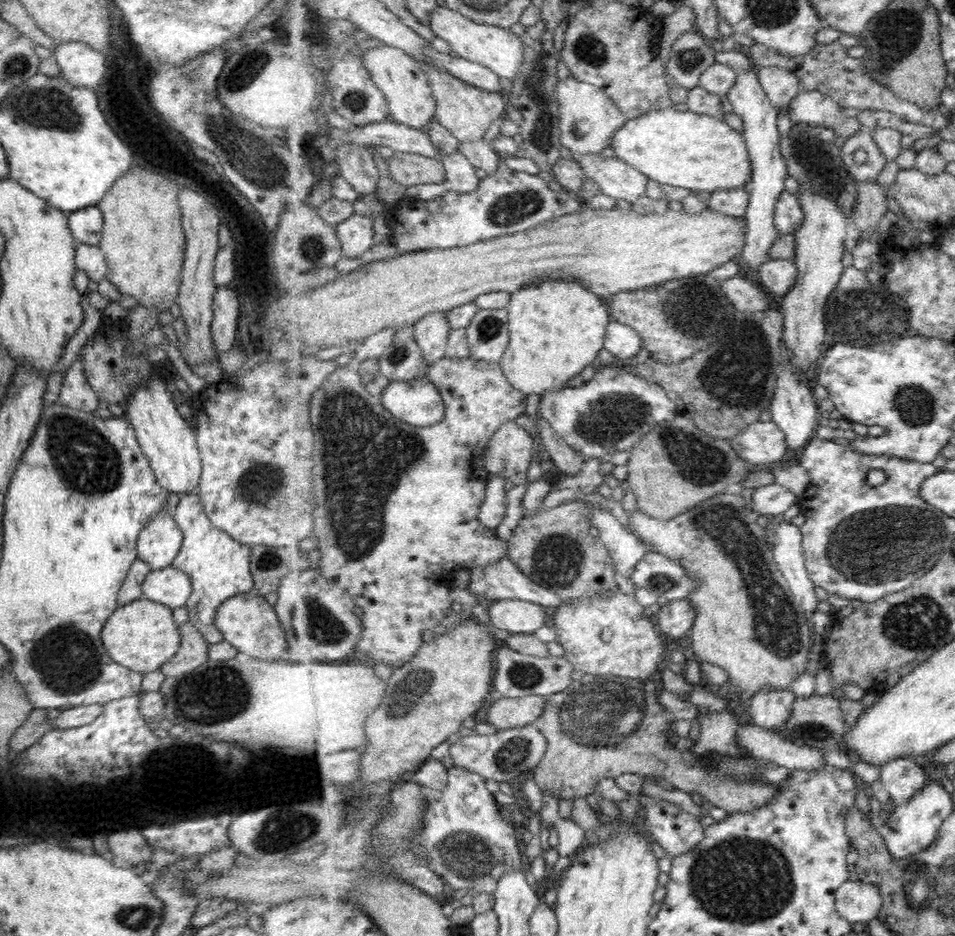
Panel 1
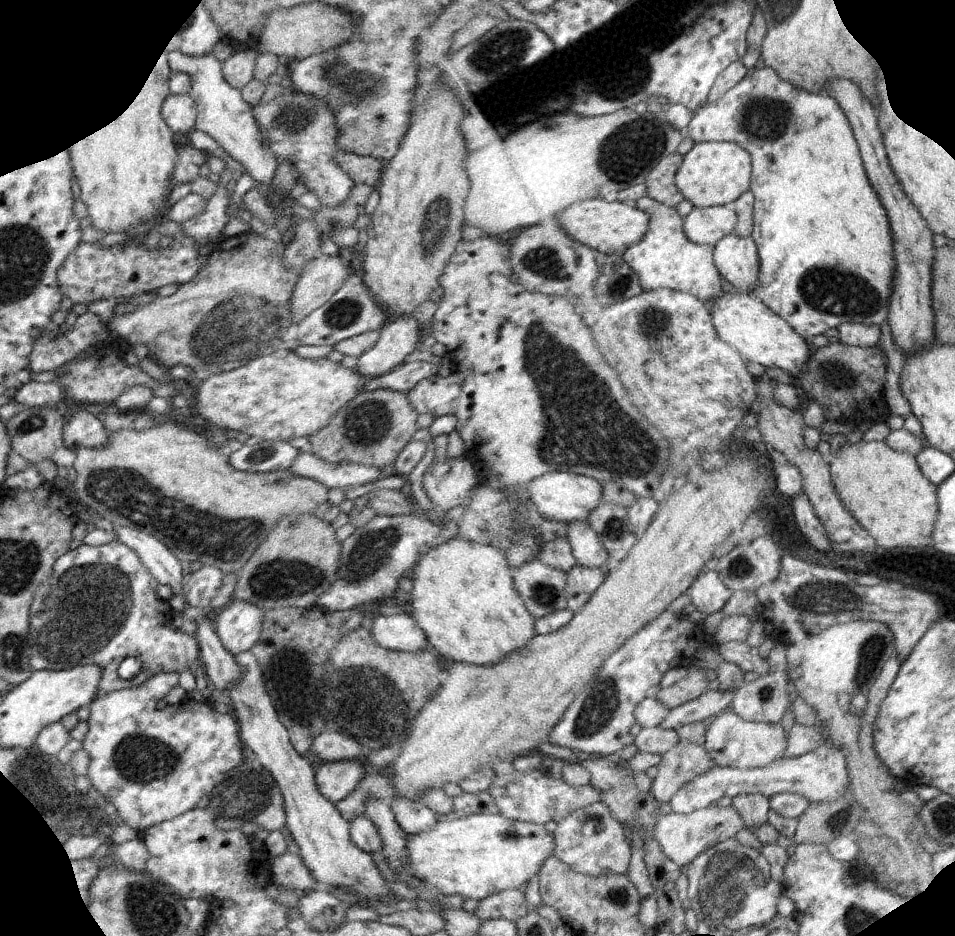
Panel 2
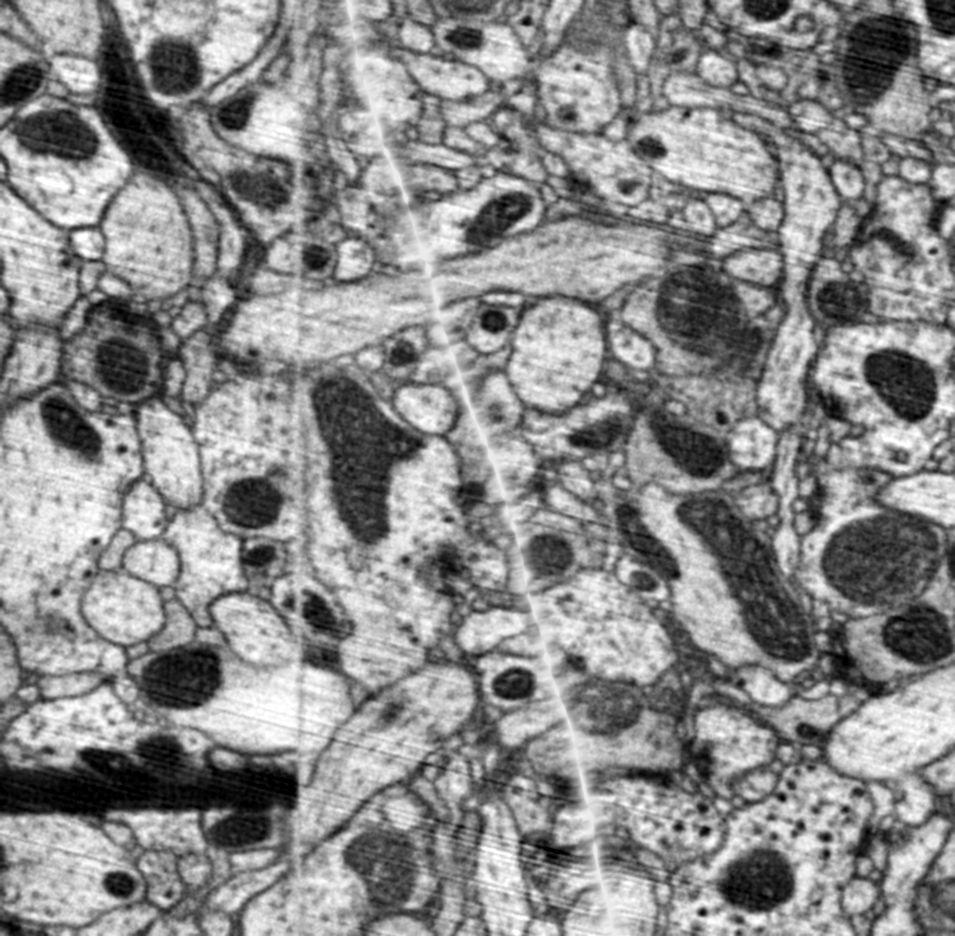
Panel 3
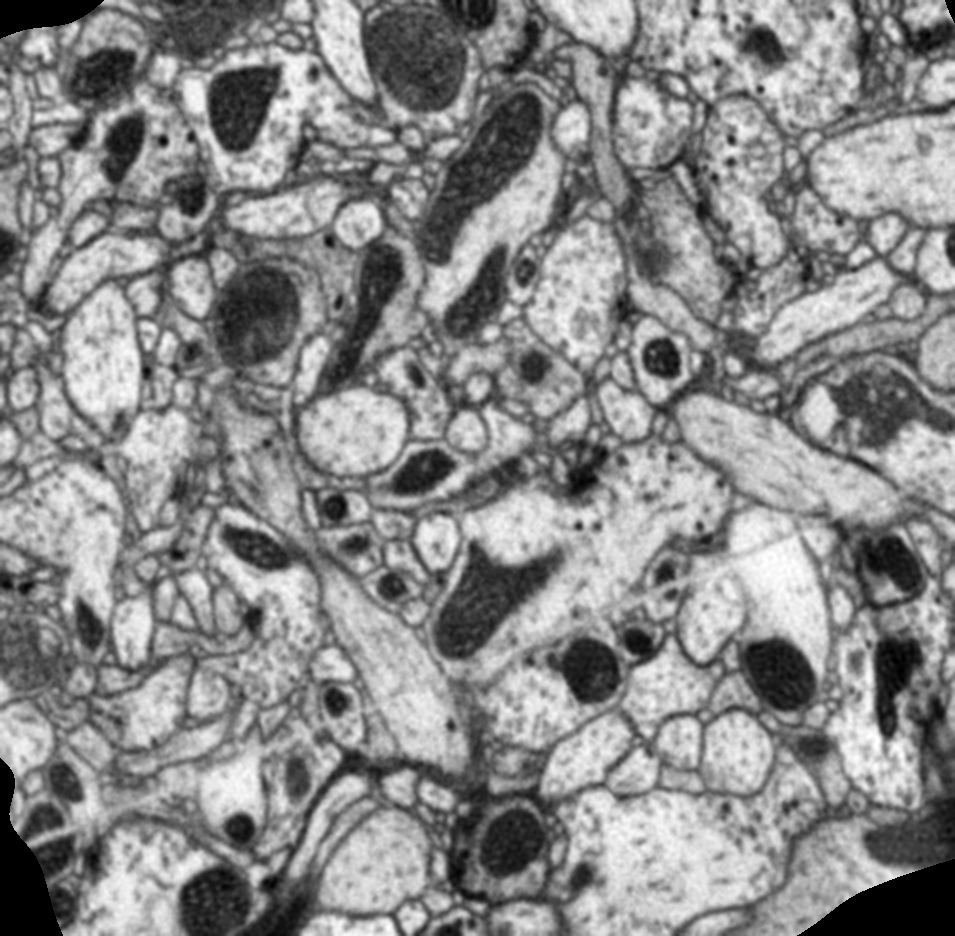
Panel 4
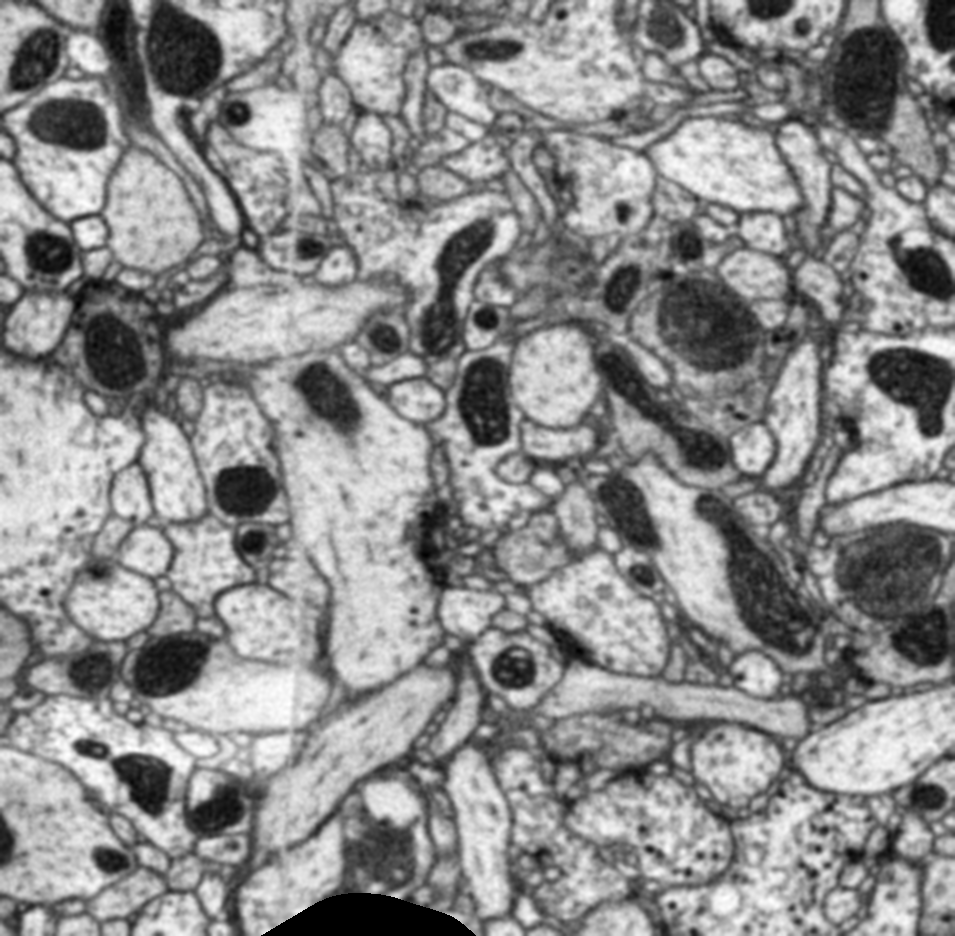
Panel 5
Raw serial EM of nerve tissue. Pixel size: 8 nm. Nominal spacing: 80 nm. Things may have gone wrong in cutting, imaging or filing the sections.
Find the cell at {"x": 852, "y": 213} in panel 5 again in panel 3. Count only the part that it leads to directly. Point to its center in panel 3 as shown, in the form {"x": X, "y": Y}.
{"x": 849, "y": 180}

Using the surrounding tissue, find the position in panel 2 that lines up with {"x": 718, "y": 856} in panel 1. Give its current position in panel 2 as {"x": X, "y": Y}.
{"x": 37, "y": 275}

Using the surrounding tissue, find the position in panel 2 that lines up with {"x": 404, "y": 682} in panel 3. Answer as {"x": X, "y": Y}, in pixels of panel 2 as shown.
{"x": 441, "y": 253}

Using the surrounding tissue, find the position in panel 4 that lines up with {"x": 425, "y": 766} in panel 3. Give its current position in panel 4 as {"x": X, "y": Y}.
{"x": 769, "y": 408}

